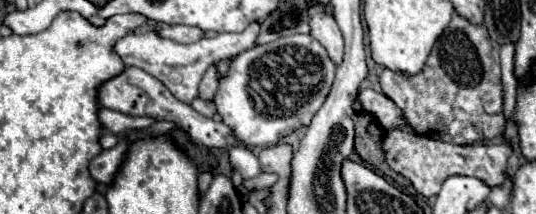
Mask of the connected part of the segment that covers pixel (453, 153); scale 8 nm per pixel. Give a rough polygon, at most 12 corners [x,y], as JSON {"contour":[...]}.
{"contour":[[389,130],[385,160],[417,194],[447,176],[489,188],[507,178],[507,144],[453,146]]}

